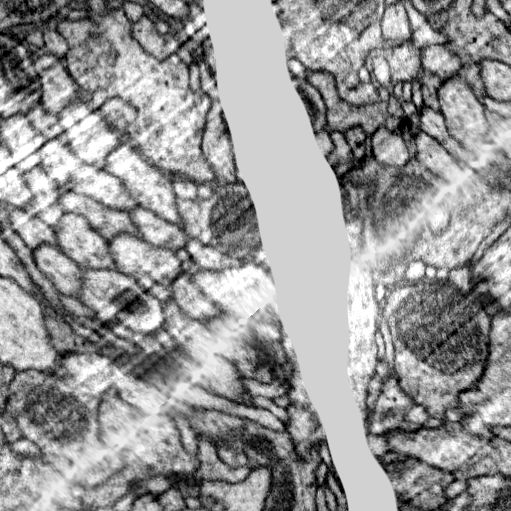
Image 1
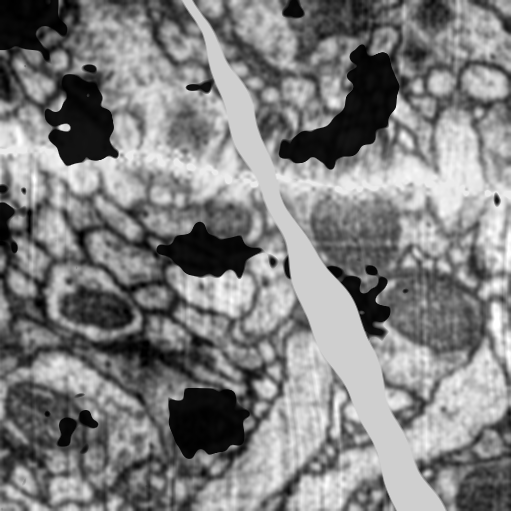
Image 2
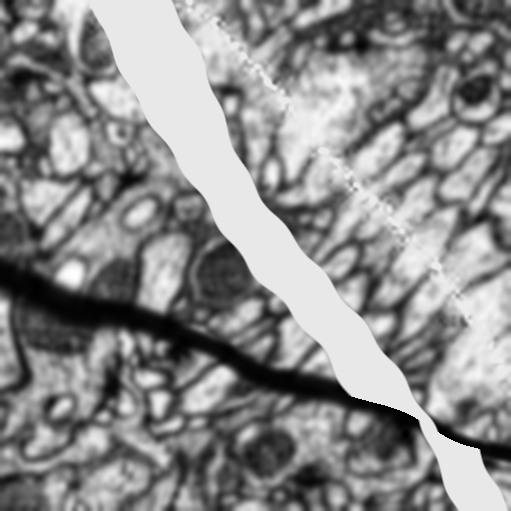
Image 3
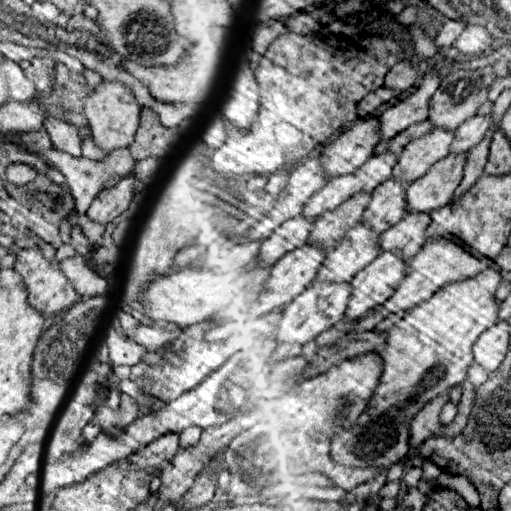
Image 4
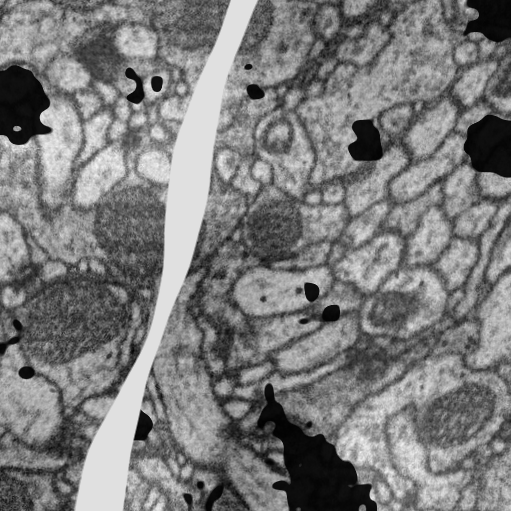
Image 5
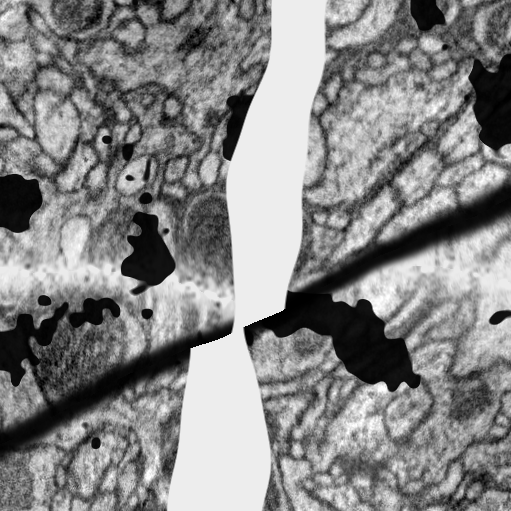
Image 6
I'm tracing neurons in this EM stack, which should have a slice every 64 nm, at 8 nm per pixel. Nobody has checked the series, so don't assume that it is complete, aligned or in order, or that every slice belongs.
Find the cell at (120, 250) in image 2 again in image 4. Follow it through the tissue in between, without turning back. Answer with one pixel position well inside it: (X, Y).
(293, 273)

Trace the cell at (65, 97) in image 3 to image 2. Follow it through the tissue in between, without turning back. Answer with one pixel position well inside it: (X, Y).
(440, 83)

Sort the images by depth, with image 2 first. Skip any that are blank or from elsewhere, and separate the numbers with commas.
2, 5, 1, 6, 3, 4

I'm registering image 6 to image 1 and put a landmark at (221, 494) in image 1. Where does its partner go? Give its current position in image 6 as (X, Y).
(318, 472)

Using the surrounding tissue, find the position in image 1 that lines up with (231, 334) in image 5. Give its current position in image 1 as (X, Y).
(254, 346)

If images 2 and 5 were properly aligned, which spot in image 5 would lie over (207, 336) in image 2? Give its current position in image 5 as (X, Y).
(296, 335)

